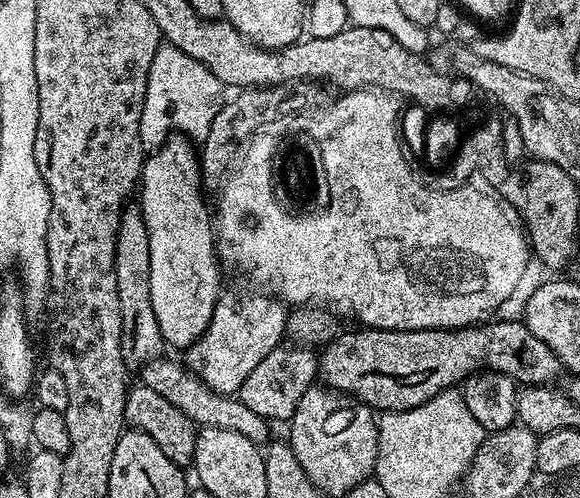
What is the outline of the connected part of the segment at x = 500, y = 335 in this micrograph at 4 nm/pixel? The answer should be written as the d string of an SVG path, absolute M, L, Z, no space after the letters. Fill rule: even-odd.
M522 320L494 321L466 329L343 331L322 350L318 376L328 390L345 393L375 411L412 409L483 370L504 373L523 387L555 383L564 372L557 355Z

